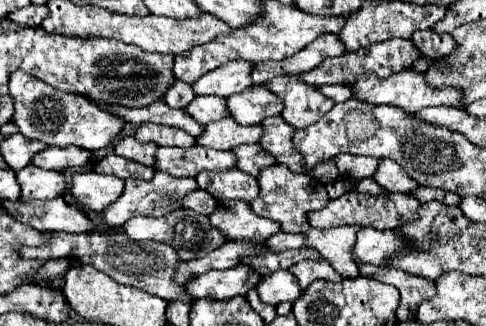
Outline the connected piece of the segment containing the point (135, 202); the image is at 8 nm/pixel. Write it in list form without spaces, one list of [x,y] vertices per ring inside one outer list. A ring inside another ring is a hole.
[[[156,172],[152,180],[126,180],[124,192],[122,196],[112,202],[104,212],[100,212],[100,224],[104,224],[106,228],[120,228],[124,222],[128,222],[134,216],[166,216],[168,212],[180,208],[178,202],[182,200],[184,194],[188,194],[190,190],[198,188],[198,184],[194,182],[194,178],[176,178],[170,174],[162,174]]]

